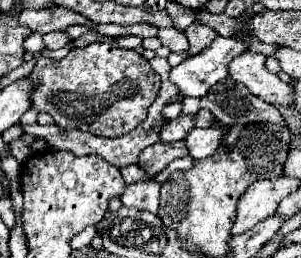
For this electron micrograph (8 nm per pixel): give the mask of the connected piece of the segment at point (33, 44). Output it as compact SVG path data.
M33 32L33 34L25 40L25 50L27 50L27 52L33 52L33 54L35 54L35 52L43 52L43 50L45 50L43 38Z

